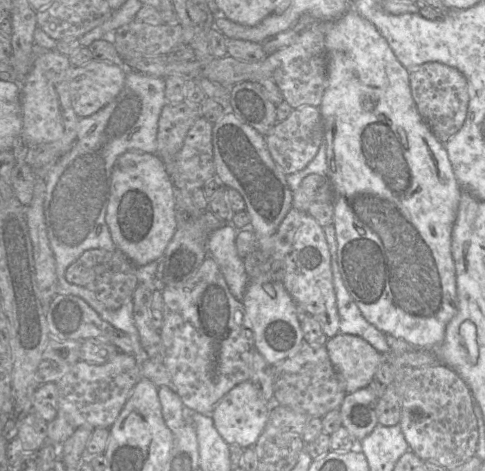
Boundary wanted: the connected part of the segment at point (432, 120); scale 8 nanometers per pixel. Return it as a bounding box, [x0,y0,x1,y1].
[409,62,469,144]

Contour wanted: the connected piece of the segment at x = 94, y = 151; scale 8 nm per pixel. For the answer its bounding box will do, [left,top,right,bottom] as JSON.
[44,70,166,335]

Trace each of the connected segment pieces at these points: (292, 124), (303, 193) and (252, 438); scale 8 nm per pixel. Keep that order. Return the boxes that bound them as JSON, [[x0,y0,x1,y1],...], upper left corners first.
[[264,105,323,175],[292,174,334,226],[211,381,270,449]]

